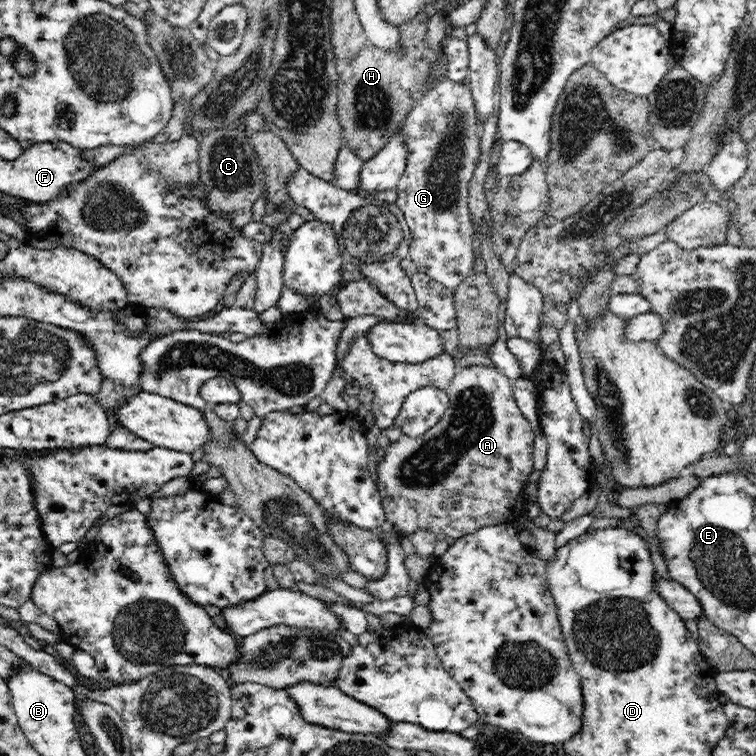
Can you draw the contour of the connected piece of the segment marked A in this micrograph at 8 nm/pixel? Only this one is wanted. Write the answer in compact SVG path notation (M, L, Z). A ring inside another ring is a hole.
M474 365L457 369L446 391L449 408L444 416L419 437L400 435L377 462L377 488L382 497L386 525L394 527L400 534L409 536L426 529L457 540L486 526L516 521L526 512L523 491L528 476L534 471L534 432L517 405L512 379L494 365Z

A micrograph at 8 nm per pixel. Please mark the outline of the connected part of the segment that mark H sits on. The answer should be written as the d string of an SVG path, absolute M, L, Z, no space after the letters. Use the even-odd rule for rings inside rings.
M420 12L412 20L404 22L399 27L402 48L397 51L386 51L378 46L366 44L348 62L348 65L339 74L338 84L338 118L343 128L343 141L360 159L369 161L378 151L391 140L391 136L399 130L398 126L404 123L408 111L424 95L427 80L431 78L431 71L435 66L435 59L439 58L440 48L431 48L426 41L428 31L428 16Z

